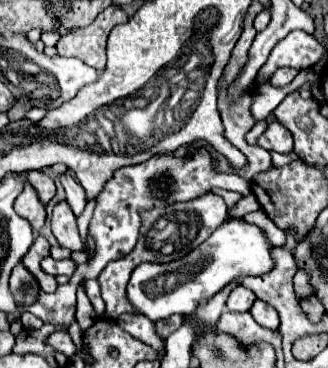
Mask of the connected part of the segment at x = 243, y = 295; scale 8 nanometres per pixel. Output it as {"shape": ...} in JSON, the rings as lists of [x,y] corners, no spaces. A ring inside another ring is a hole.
{"shape":[[[237,286],[237,288],[229,294],[227,310],[231,310],[231,312],[247,312],[247,310],[253,306],[255,300],[257,300],[257,296],[255,296],[251,290],[247,290],[247,288],[243,288],[243,286]]]}

